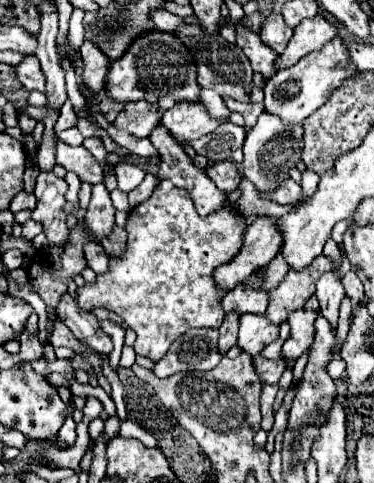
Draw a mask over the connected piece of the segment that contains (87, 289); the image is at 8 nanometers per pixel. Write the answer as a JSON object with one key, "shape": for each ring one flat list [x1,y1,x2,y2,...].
{"shape":[[160,180,154,194,128,214,126,254,122,258,110,260,110,270,98,276,96,282,78,288,78,298,76,298,78,306,84,310,106,308,122,316,124,324,132,328,138,336,134,342,136,354,148,356,152,360,160,360,170,348,170,344,190,328,202,328,202,326,218,328,224,318,224,310,220,306,224,290,216,288,212,270,224,264,226,260,232,260,232,256,242,246,242,234,246,230,244,220,236,220,234,214,230,214,230,218,218,218,218,216,220,214,200,216,194,210,194,204,184,188,174,186,170,180]]}

